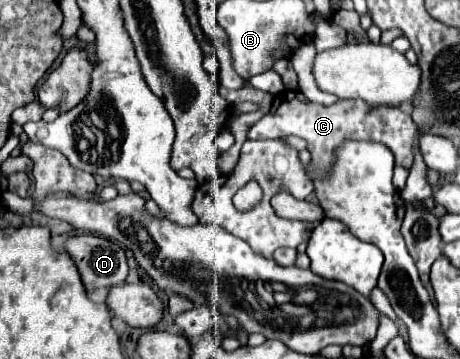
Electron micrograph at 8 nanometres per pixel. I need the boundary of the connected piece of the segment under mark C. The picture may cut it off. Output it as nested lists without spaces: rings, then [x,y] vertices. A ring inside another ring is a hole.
[[[286,90],[276,96],[272,102],[272,110],[260,118],[256,124],[250,126],[248,138],[250,140],[266,140],[266,138],[280,138],[280,136],[300,136],[308,142],[308,150],[312,154],[312,162],[318,162],[318,166],[326,166],[330,162],[330,154],[336,146],[340,146],[344,140],[374,140],[386,144],[396,164],[402,164],[410,168],[410,142],[414,142],[416,136],[416,124],[412,122],[410,114],[402,108],[394,106],[376,106],[372,108],[364,100],[338,100],[332,106],[322,106],[306,100],[302,92]]]

